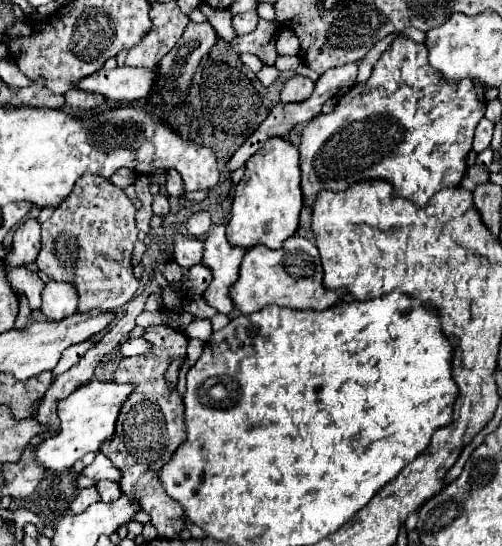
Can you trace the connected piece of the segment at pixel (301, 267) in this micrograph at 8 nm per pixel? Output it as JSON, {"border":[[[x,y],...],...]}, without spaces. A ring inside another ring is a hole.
{"border":[[[298,235],[284,241],[280,249],[268,249],[266,245],[254,245],[248,249],[240,265],[240,275],[230,289],[232,303],[240,309],[240,313],[254,313],[272,303],[296,311],[324,311],[332,307],[342,295],[346,293],[324,289],[318,249]]]}

